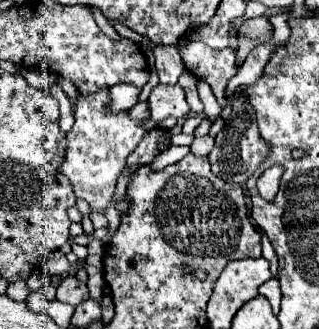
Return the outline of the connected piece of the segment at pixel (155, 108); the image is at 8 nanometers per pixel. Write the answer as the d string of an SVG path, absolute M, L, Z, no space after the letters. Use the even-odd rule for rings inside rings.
M155 85L149 95L149 113L155 123L161 123L167 117L185 117L189 113L189 105L183 89L179 85Z

